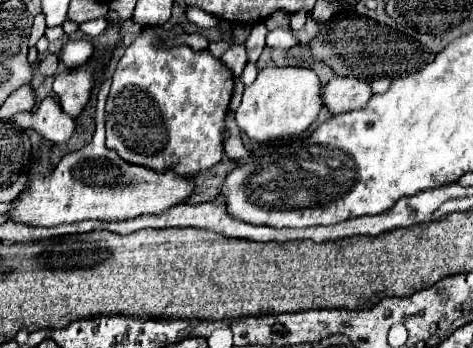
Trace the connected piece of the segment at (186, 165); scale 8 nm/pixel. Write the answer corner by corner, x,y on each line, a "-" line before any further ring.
155,26
143,28
137,40
127,46
117,64
117,70
113,72
113,86
105,108
107,146
129,164
149,166
161,172
165,172
167,168
173,168
177,174
195,174
209,170
223,156
221,130
233,94
233,72
207,48
193,50
185,44
171,48
157,46
157,34
159,30

